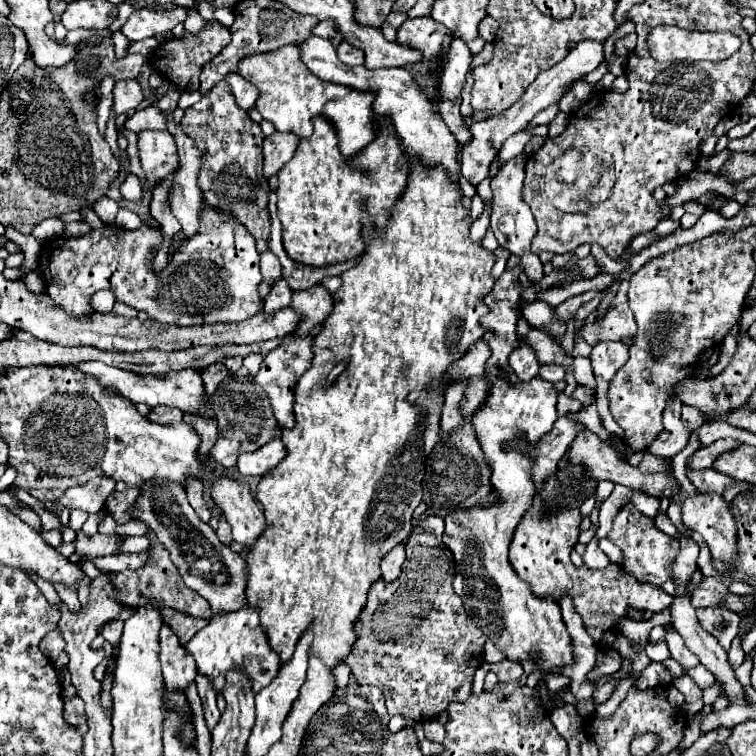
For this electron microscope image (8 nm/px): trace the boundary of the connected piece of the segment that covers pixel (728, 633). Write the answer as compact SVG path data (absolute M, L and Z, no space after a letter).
M704 607L704 609L696 609L698 621L702 625L704 631L708 631L710 635L714 635L718 639L718 643L728 651L732 639L738 635L738 615L724 609L724 607Z

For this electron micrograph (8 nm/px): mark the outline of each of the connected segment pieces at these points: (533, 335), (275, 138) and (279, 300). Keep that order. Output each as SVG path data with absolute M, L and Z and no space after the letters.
M532 329L532 331L528 333L526 341L534 347L540 363L552 363L552 361L554 361L554 363L564 365L564 367L566 367L566 365L572 365L572 359L564 353L564 349L562 349L556 341L552 341L552 339L548 337L548 333L544 333L544 331L540 331L540 329Z
M274 133L264 139L262 151L264 151L264 167L262 175L264 179L270 179L276 175L288 159L292 159L298 145L298 137L292 137L292 133Z
M278 279L272 283L270 293L264 301L264 311L276 311L282 307L290 305L290 297L292 297L292 289L288 287L288 283L284 279Z

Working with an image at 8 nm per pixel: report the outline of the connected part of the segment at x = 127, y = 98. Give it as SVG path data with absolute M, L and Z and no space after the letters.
M136 79L116 81L114 85L114 113L116 115L134 111L142 99L144 99L144 93Z

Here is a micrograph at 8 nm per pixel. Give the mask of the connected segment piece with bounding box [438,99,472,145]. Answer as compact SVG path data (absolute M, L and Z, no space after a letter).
M444 99L438 103L438 111L440 115L444 117L450 133L456 137L456 141L460 141L462 145L468 145L468 141L472 139L472 133L470 129L464 125L464 119L460 115L460 99L456 101L450 101L450 99Z

